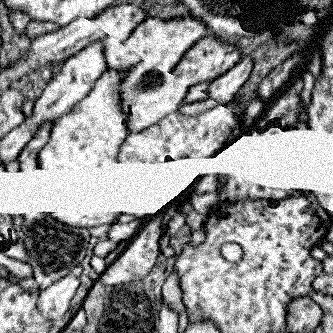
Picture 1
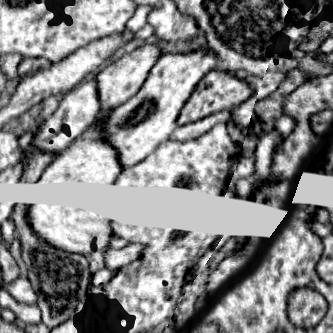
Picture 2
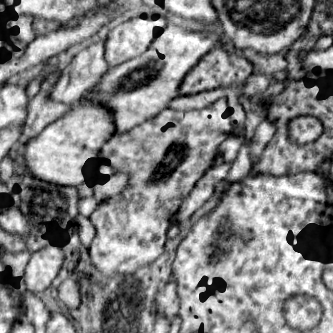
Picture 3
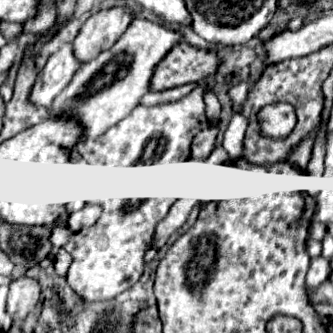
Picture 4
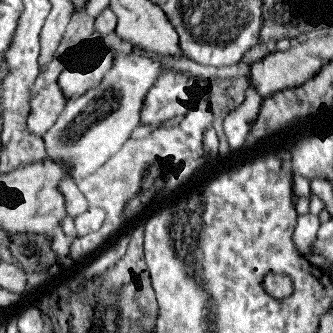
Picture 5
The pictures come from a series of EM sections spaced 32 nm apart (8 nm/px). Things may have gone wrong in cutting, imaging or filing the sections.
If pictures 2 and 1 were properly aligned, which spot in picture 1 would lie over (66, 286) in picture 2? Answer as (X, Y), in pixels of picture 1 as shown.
(64, 251)

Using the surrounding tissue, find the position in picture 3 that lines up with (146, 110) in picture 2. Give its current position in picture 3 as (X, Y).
(152, 71)

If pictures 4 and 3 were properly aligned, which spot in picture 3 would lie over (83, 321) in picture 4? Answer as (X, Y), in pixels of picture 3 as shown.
(99, 298)

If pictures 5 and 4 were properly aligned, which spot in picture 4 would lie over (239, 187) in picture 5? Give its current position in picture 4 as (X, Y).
(257, 234)

